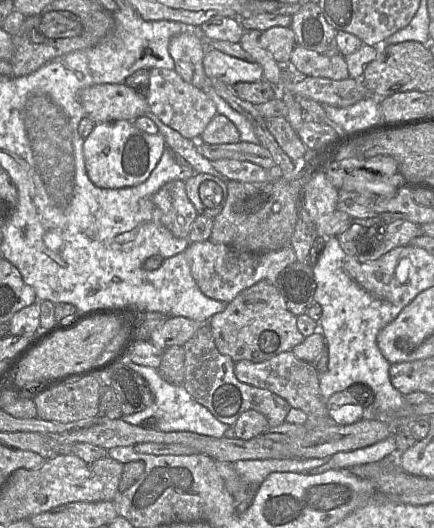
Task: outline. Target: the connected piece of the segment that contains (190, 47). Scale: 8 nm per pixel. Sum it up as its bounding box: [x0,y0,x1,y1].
[169,28,211,89]

